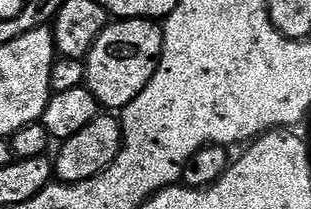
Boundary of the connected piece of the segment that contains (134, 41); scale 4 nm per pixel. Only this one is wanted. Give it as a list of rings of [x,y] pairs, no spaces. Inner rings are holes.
[[[116,19],[97,38],[93,50],[87,55],[85,87],[99,99],[107,110],[121,110],[149,86],[163,53],[163,30],[154,20]]]

